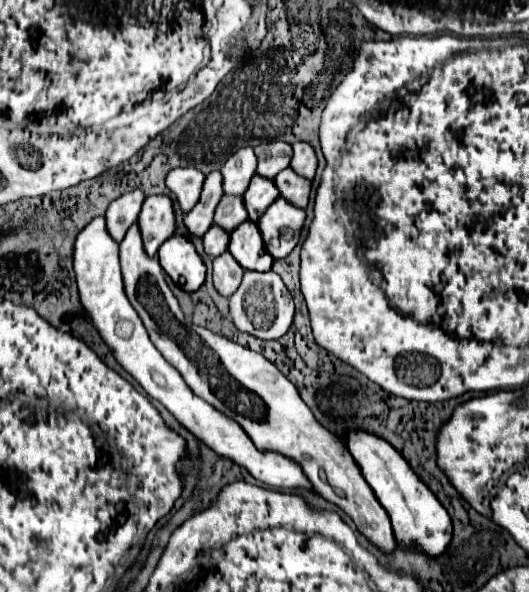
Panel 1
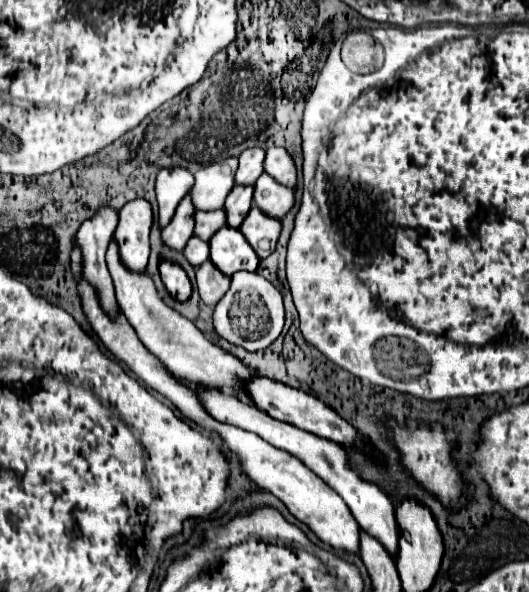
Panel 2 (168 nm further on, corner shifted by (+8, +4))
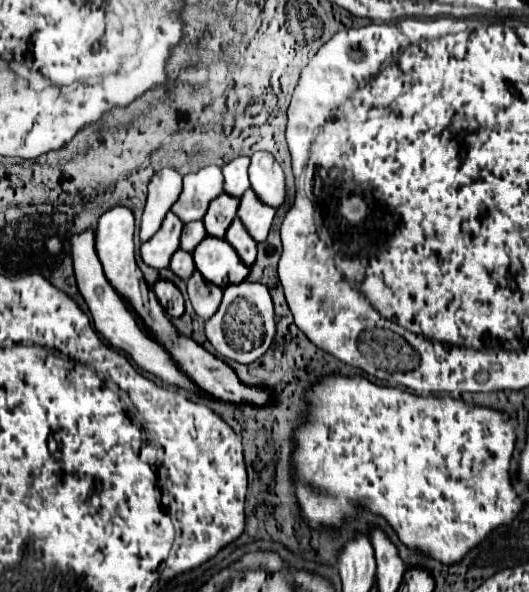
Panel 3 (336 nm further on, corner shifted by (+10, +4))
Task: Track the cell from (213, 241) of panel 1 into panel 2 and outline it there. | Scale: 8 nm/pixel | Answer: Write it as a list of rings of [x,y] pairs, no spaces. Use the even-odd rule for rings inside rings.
[[[192,236],[184,248],[184,256],[194,268],[200,266],[202,262],[208,260],[208,242],[200,242],[196,240],[196,236]]]

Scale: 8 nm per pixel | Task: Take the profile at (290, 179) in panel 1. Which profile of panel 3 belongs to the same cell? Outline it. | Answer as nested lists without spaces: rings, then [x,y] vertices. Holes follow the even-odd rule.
[[[252,188],[242,194],[240,208],[238,208],[238,218],[244,222],[246,230],[250,232],[250,236],[256,242],[266,240],[274,216],[276,216],[276,208],[270,208],[268,204],[262,204],[262,200],[258,200],[258,196],[254,196]]]

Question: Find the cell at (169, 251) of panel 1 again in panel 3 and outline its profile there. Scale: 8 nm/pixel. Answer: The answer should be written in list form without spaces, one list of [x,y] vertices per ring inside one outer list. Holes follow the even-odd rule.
[[[158,280],[154,284],[154,292],[168,316],[182,316],[184,314],[182,292],[178,290],[178,286],[172,280]]]

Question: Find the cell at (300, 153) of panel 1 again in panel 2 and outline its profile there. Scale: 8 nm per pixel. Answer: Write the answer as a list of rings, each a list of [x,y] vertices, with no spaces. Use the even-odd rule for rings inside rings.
[[[268,148],[264,158],[264,172],[286,188],[296,186],[296,168],[292,156],[284,148]]]

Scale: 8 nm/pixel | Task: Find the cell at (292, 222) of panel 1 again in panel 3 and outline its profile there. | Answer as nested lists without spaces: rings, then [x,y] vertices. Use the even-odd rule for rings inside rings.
[[[236,218],[228,232],[226,232],[226,240],[234,246],[234,250],[238,252],[238,256],[242,258],[242,262],[246,266],[252,266],[256,260],[256,242],[254,238],[250,238],[250,234],[246,232],[246,226]]]

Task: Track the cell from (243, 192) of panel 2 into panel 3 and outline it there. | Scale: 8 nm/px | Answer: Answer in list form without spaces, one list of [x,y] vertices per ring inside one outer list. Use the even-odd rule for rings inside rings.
[[[220,194],[216,200],[210,202],[210,208],[204,216],[204,224],[206,224],[206,232],[210,236],[222,238],[228,230],[228,226],[232,224],[232,220],[236,218],[238,212],[238,198],[230,196],[230,194]]]

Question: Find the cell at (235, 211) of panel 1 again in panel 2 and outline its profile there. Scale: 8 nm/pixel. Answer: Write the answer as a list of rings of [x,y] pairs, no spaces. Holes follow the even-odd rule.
[[[220,208],[220,210],[212,210],[212,212],[196,212],[194,222],[196,222],[194,236],[208,242],[212,238],[212,234],[216,234],[224,226],[224,210]]]

